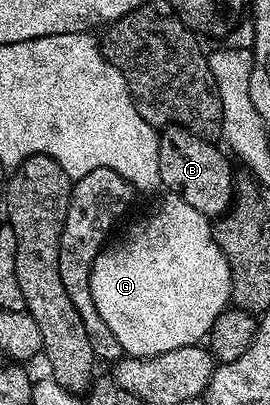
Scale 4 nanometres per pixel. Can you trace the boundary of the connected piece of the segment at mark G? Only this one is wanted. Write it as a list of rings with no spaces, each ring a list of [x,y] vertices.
[[[168,196],[165,199],[165,202],[149,216],[148,223],[141,230],[134,231],[125,242],[120,242],[117,246],[109,245],[101,250],[94,260],[90,272],[90,292],[94,296],[94,304],[98,304],[98,312],[102,315],[102,320],[106,320],[106,324],[110,324],[110,332],[114,332],[114,336],[118,336],[118,344],[122,344],[124,354],[133,358],[149,358],[152,354],[170,352],[174,348],[197,345],[211,330],[214,320],[229,305],[232,296],[232,270],[228,266],[226,256],[220,251],[216,241],[212,239],[212,222],[205,215],[196,211],[193,206],[186,204],[182,198]]]

